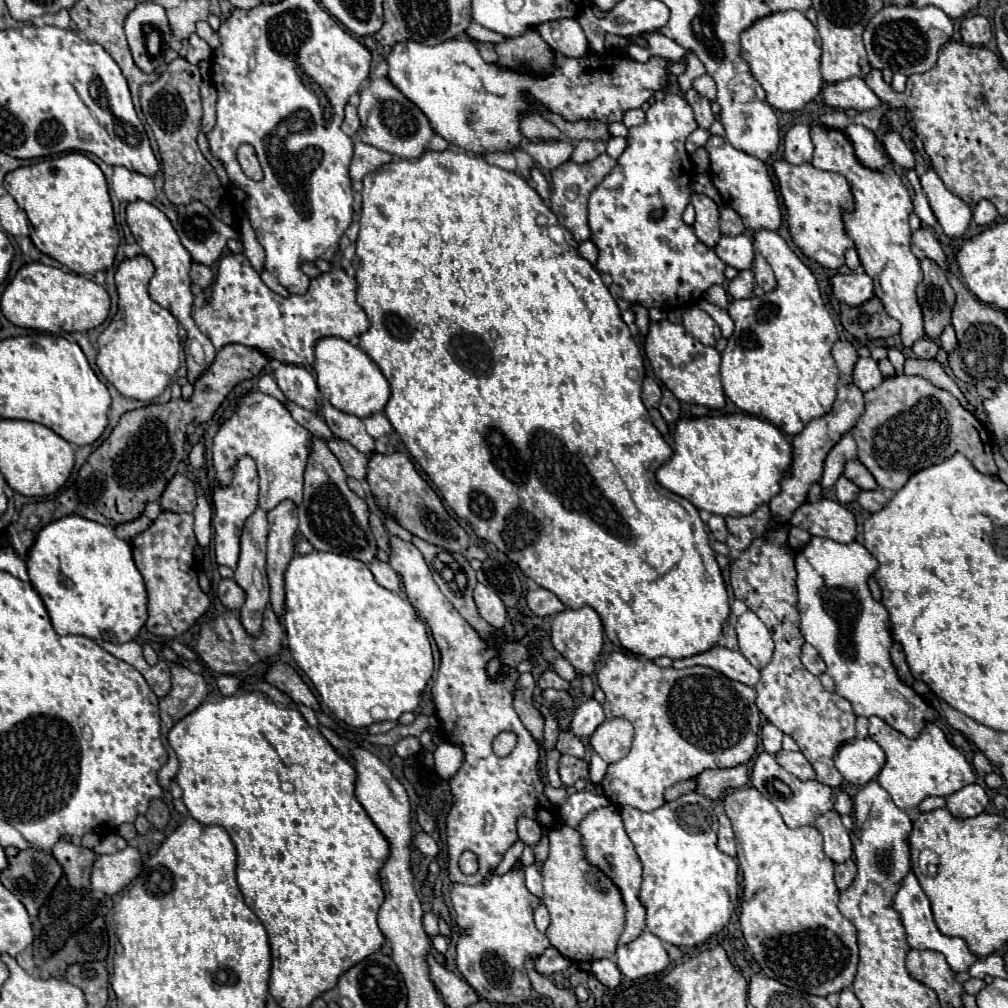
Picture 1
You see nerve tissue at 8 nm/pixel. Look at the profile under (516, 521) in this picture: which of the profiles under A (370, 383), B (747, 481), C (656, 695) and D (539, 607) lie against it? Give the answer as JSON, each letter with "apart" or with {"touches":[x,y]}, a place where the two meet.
{"A":{"touches":[380,370]},"B":{"touches":[658,481]},"C":{"touches":[640,655]},"D":{"touches":[554,594]}}

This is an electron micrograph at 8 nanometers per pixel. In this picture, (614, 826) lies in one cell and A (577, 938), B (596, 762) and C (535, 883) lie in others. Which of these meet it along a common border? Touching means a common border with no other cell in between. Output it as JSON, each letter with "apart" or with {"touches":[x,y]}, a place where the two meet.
{"A":{"touches":[606,876]},"B":"apart","C":"apart"}

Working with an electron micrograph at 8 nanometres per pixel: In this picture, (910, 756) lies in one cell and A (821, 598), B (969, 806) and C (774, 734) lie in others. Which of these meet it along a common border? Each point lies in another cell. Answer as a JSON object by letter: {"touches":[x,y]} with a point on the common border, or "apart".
{"A":{"touches":[899,730]},"B":{"touches":[961,788]},"C":"apart"}

